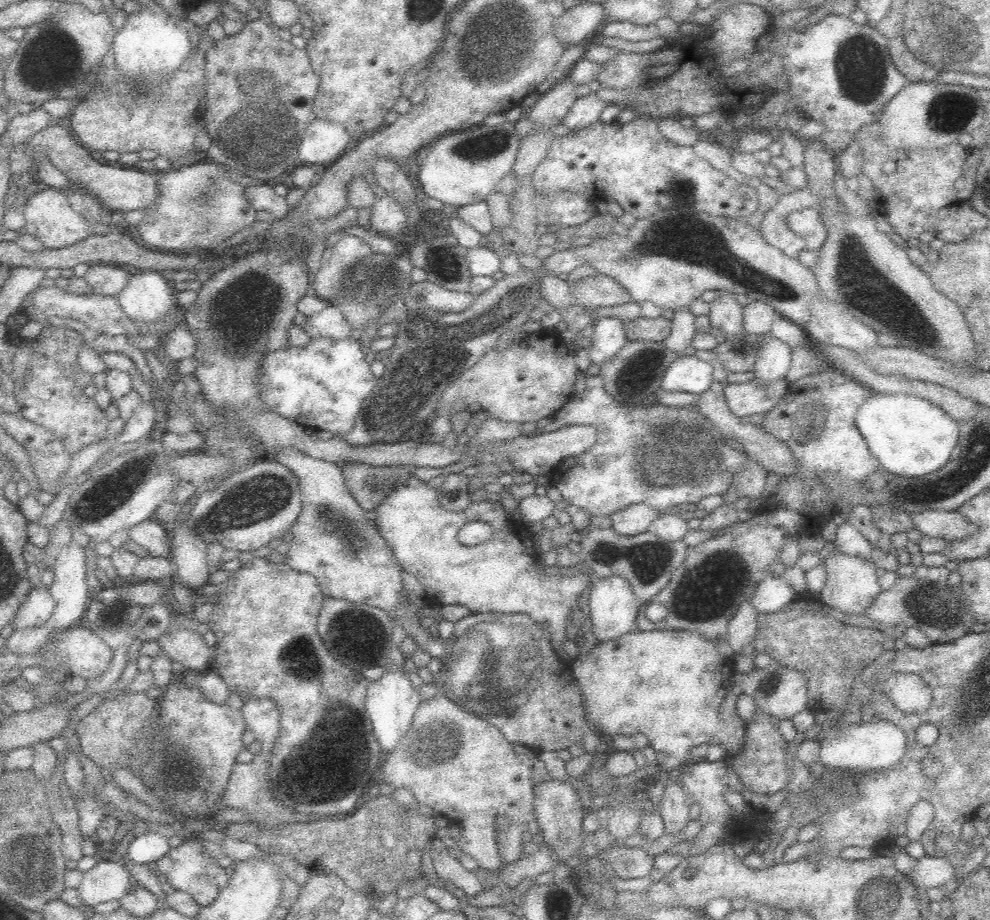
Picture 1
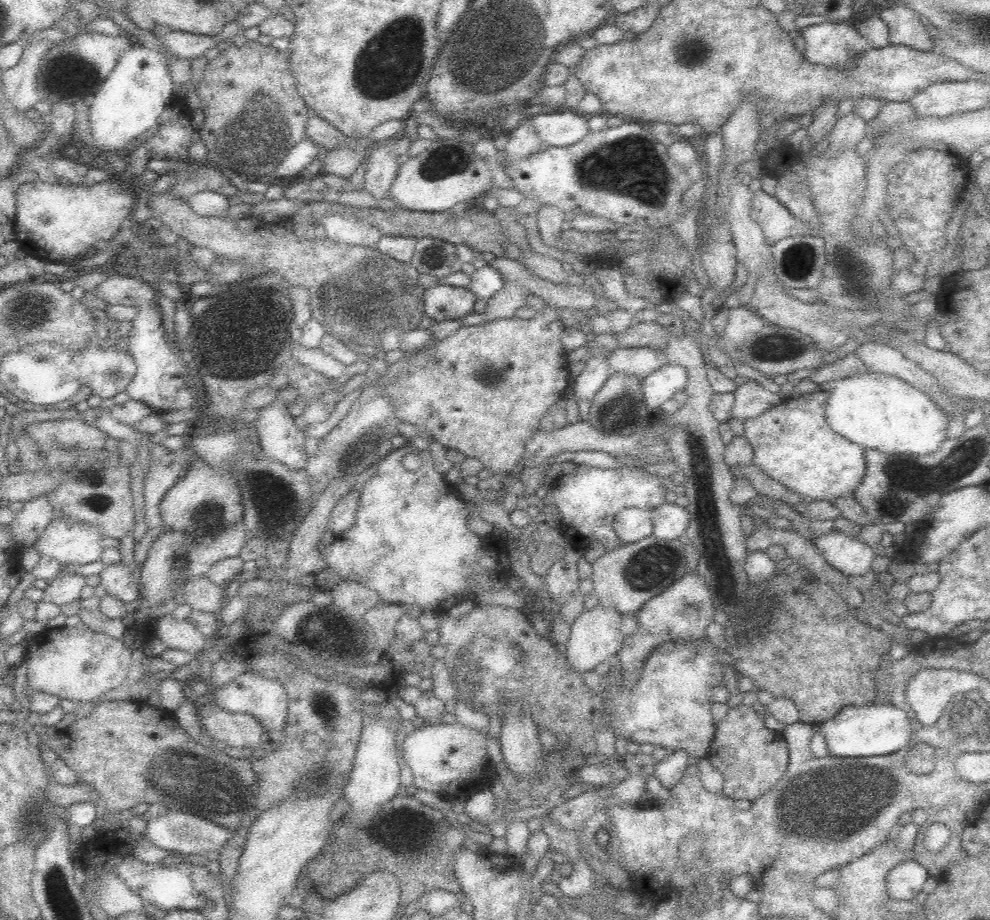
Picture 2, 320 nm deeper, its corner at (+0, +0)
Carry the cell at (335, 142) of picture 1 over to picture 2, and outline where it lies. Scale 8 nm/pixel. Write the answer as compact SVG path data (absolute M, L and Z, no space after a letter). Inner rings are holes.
M306 137L301 142L298 142L286 154L284 160L274 168L275 178L300 175L302 170L307 168L314 158L322 154L323 149L316 142L313 142L311 138Z

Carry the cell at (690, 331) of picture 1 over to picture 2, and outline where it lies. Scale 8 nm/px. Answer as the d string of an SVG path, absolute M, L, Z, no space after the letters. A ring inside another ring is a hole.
M618 346L616 350L608 353L606 359L608 359L608 376L632 375L642 380L666 363L666 349Z

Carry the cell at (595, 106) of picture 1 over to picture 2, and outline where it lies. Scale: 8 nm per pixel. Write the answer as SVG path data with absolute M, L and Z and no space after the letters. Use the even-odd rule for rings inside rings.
M555 110L529 117L537 130L542 146L570 146L589 132L588 118L575 111Z

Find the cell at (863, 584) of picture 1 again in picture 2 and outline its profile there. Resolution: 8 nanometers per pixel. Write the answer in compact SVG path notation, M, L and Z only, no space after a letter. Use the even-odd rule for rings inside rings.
M831 530L822 535L816 534L813 544L829 565L846 576L864 574L878 556L876 550L861 542L856 536L841 530Z

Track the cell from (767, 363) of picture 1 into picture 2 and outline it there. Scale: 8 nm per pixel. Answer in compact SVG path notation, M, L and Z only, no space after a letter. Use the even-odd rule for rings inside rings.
M754 379L742 384L734 392L732 418L748 420L760 416L768 408L772 408L784 398L782 393L772 393Z

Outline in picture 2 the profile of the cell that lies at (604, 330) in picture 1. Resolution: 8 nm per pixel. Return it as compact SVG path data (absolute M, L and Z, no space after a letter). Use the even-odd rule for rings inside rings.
M606 350L606 353L600 353L595 357L587 358L584 370L571 380L568 391L570 399L591 400L598 392L599 388L609 377L608 359L606 359L608 353Z

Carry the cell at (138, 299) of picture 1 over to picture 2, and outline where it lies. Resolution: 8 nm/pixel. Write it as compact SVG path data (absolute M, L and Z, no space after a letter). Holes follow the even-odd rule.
M157 300L144 303L138 307L139 311L132 321L132 328L126 337L127 351L134 357L137 371L130 384L126 386L126 393L132 400L146 404L152 412L163 415L176 409L175 398L177 392L186 387L186 366L180 360L178 350L166 334L162 326L161 311Z

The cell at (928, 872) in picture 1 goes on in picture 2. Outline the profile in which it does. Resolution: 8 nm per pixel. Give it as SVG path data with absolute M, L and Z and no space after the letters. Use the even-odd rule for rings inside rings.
M912 857L902 861L888 873L886 878L886 890L891 903L900 900L912 902L928 877L926 868Z

